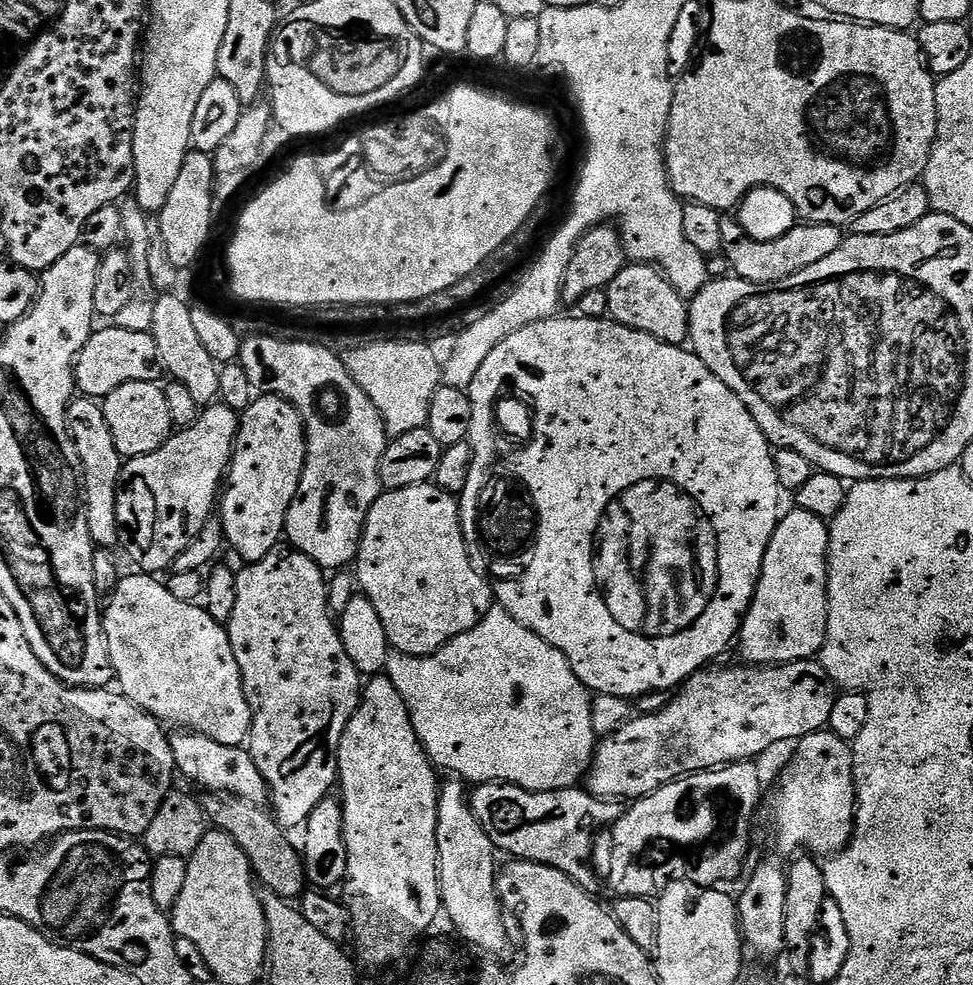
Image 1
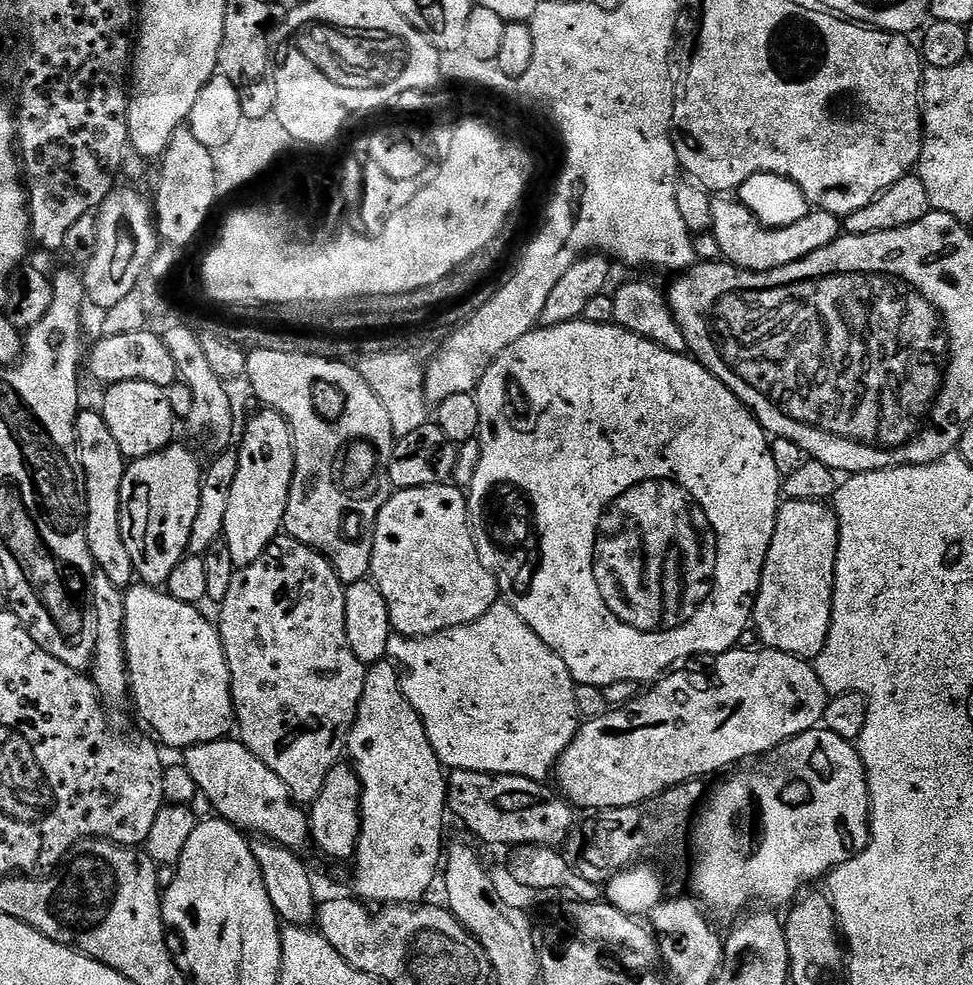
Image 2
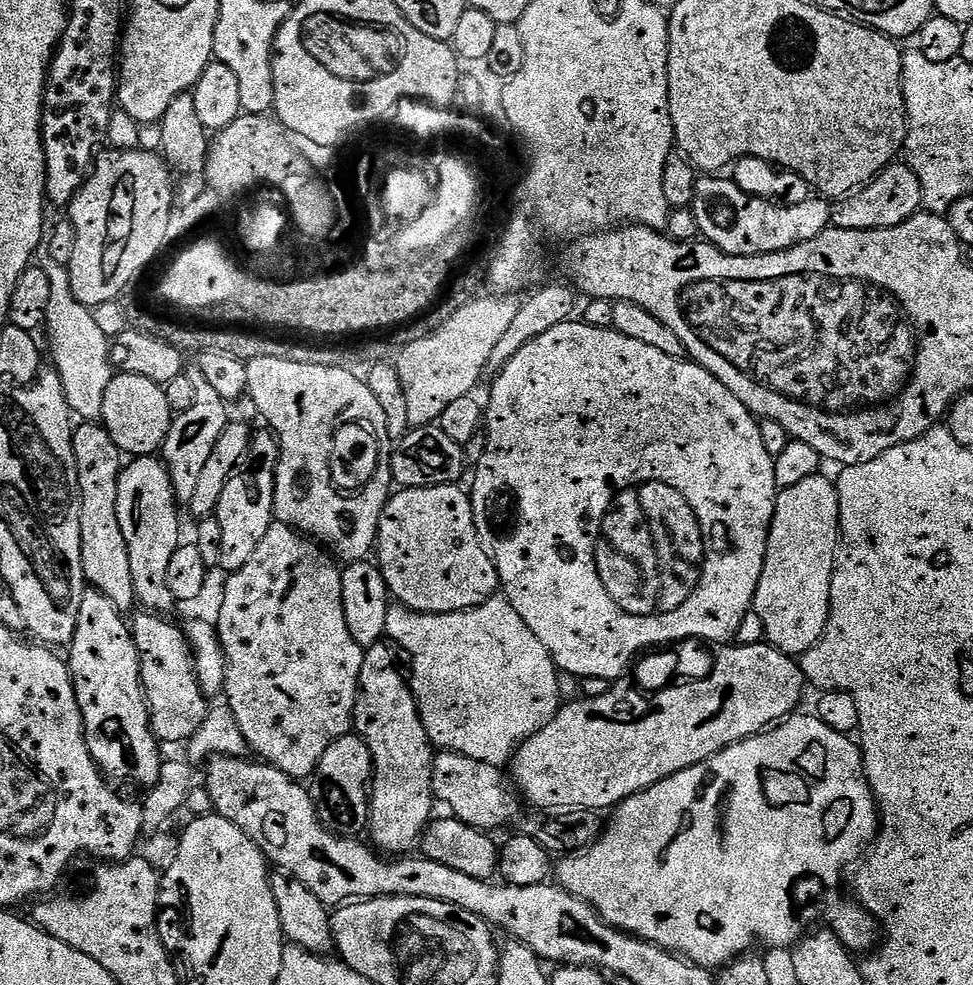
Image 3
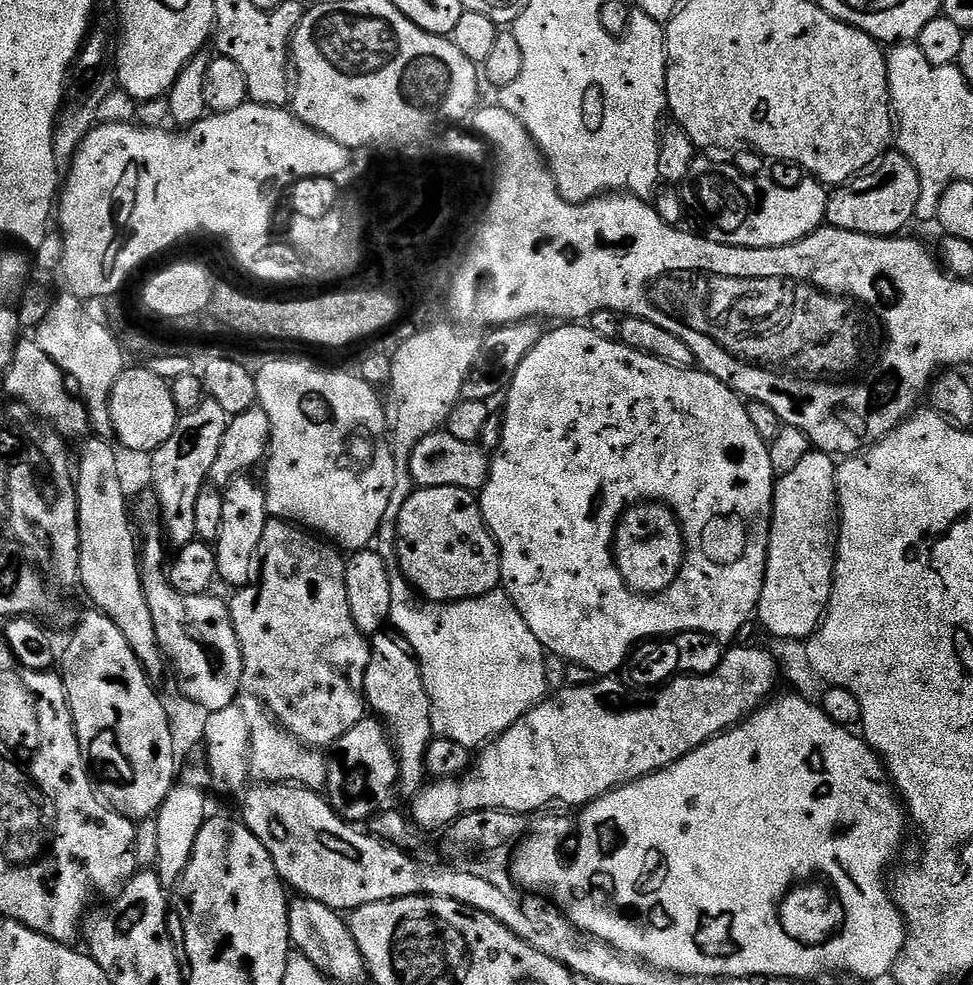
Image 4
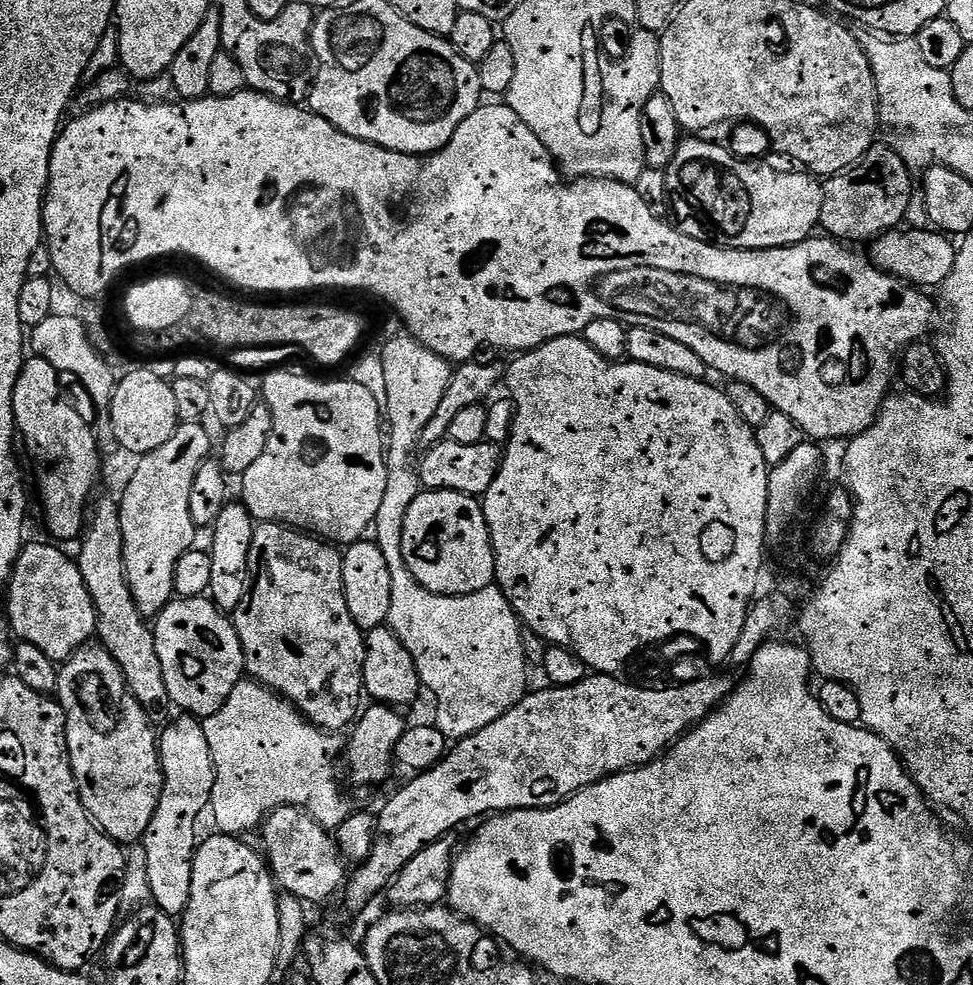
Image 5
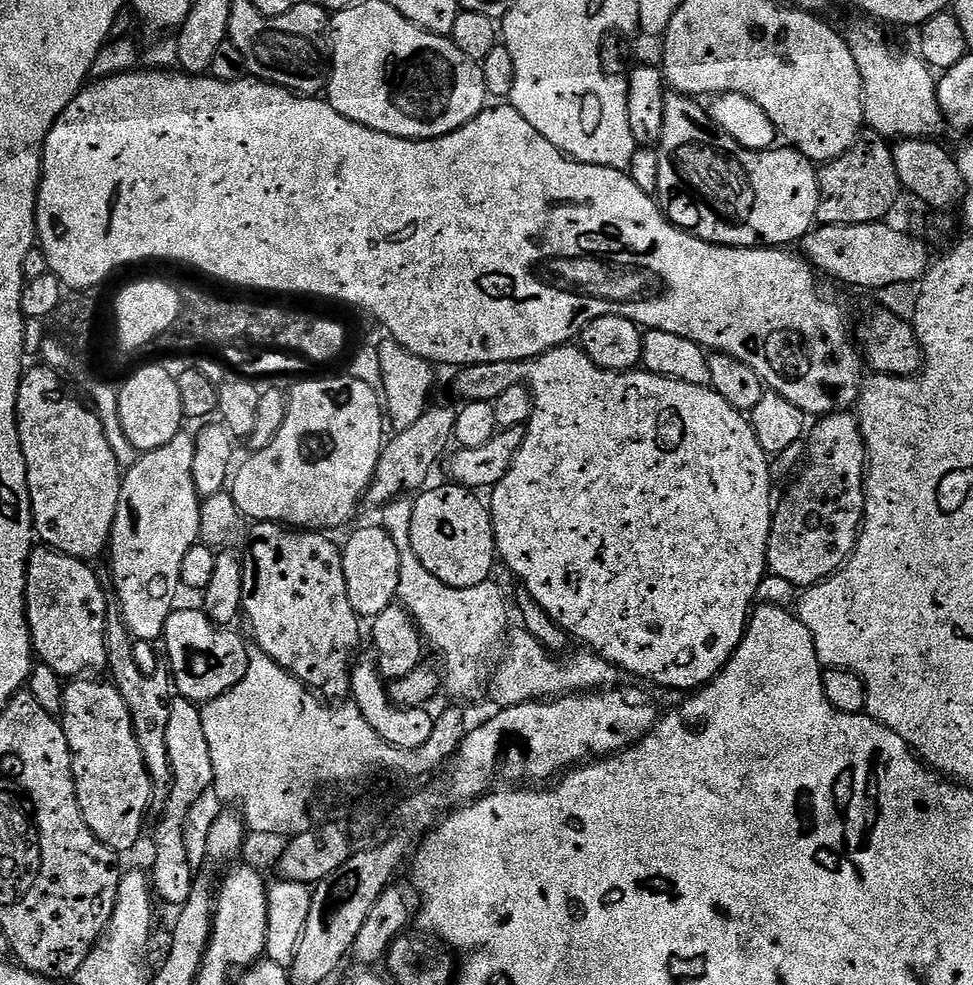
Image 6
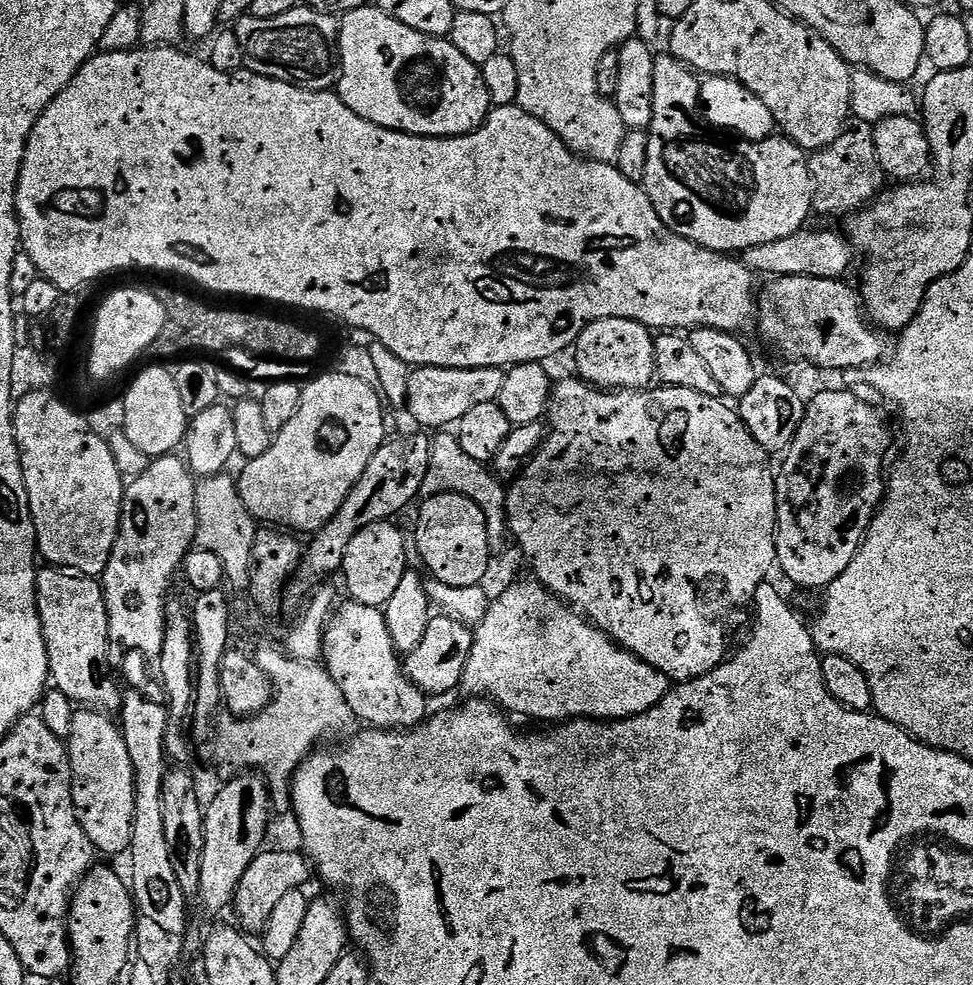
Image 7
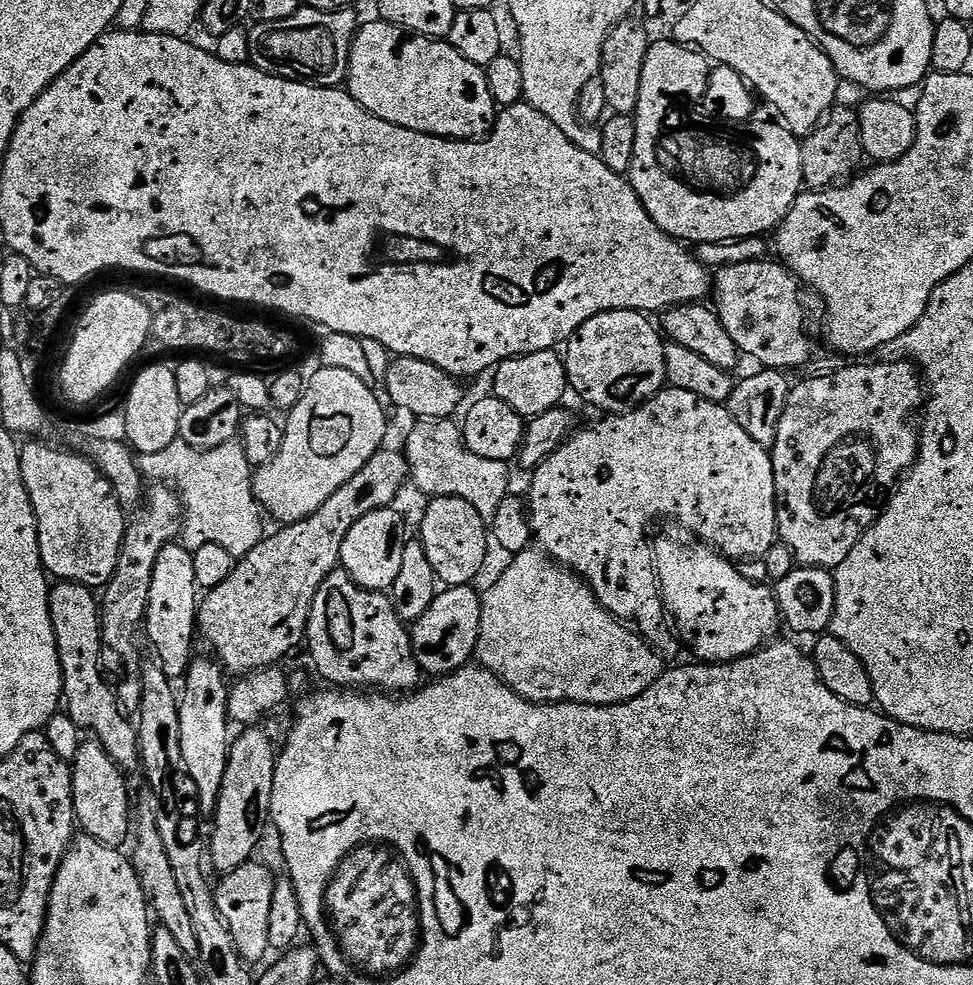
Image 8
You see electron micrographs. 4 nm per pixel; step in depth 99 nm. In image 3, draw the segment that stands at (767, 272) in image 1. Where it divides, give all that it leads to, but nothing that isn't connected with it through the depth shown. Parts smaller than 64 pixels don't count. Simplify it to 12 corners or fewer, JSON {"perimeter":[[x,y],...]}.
{"perimeter":[[732,178],[697,179],[700,236],[761,256],[822,234],[827,199],[751,200]]}

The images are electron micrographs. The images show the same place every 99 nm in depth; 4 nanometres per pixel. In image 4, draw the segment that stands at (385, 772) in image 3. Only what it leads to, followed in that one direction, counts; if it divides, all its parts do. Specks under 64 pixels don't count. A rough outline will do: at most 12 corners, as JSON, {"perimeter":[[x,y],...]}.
{"perimeter":[[373,635],[364,698],[388,733],[399,791],[426,780],[432,711],[415,656]]}

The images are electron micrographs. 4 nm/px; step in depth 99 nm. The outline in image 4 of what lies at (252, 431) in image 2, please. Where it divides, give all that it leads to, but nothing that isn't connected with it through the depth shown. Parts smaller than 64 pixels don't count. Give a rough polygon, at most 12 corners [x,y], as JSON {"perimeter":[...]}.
{"perimeter":[[261,485],[223,489],[216,575],[239,590],[254,576],[270,519]]}

